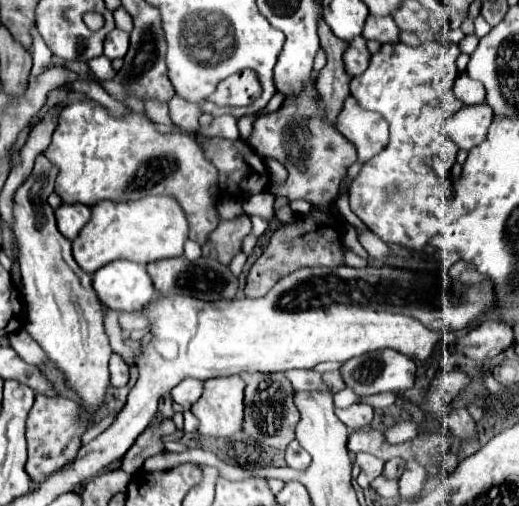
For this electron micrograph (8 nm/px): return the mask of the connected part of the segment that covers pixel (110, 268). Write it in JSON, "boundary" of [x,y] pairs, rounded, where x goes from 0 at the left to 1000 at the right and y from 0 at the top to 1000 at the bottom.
{"boundary":[[[216,516],[200,524],[181,540],[177,559],[181,575],[189,575],[189,591],[197,591],[197,599],[204,599],[204,607],[220,615],[266,615],[281,607],[297,583],[297,567],[281,540],[281,528],[254,516]]]}

